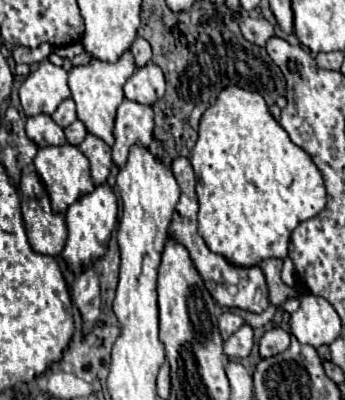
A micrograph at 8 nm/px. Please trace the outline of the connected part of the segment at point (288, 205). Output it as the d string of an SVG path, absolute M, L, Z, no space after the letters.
M230 86L226 90L222 90L222 94L218 94L218 102L214 106L210 106L202 120L200 120L200 128L198 128L198 140L196 140L196 146L192 148L192 168L194 168L194 174L196 174L196 192L198 192L198 202L200 202L200 212L198 212L198 234L204 238L204 242L208 244L208 248L214 252L214 254L220 254L224 256L230 264L234 266L242 266L242 268L248 268L248 266L260 266L264 260L268 258L286 258L288 254L288 242L290 242L290 234L292 230L304 222L304 220L310 220L314 218L324 206L326 206L326 190L324 190L324 182L322 182L322 176L318 172L318 168L314 166L312 158L296 144L290 142L286 130L272 118L264 98L258 94L258 92L248 92L248 90L242 90L238 86Z

